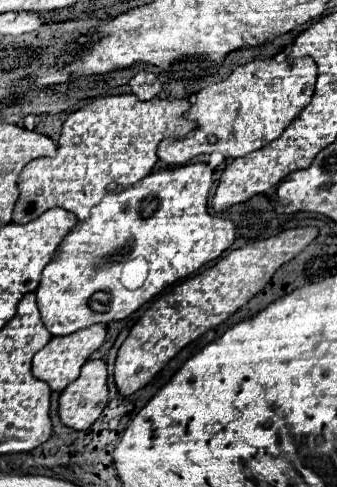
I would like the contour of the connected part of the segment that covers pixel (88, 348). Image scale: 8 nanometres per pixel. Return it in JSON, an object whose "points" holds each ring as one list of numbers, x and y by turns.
{"points":[[91,326,91,328,83,328,83,332,73,332,71,336,53,336,45,348,41,348,35,356,33,356,33,374,35,378,47,382,51,386,51,390,63,390,69,382,73,382,79,376,81,366,87,362,87,358,103,344,105,340,105,326]]}

